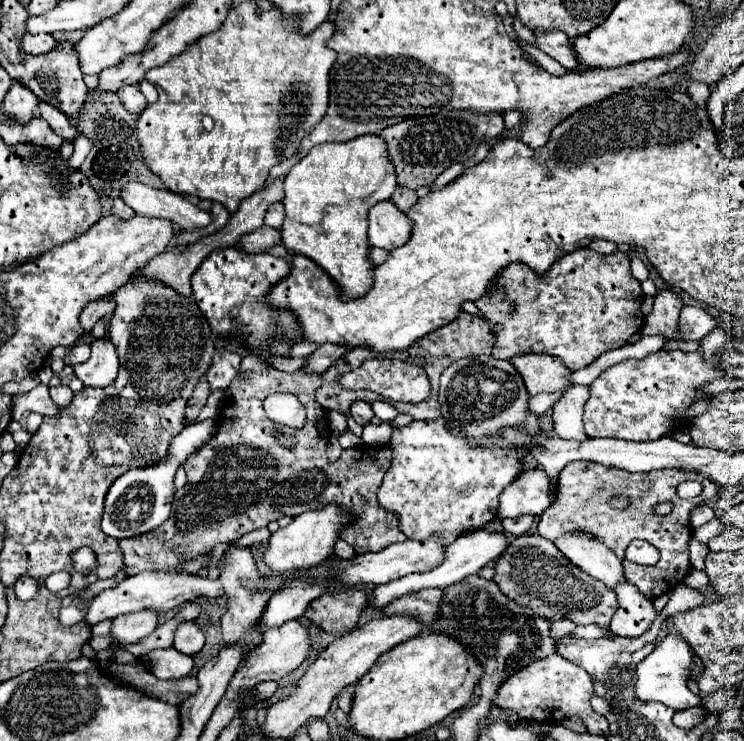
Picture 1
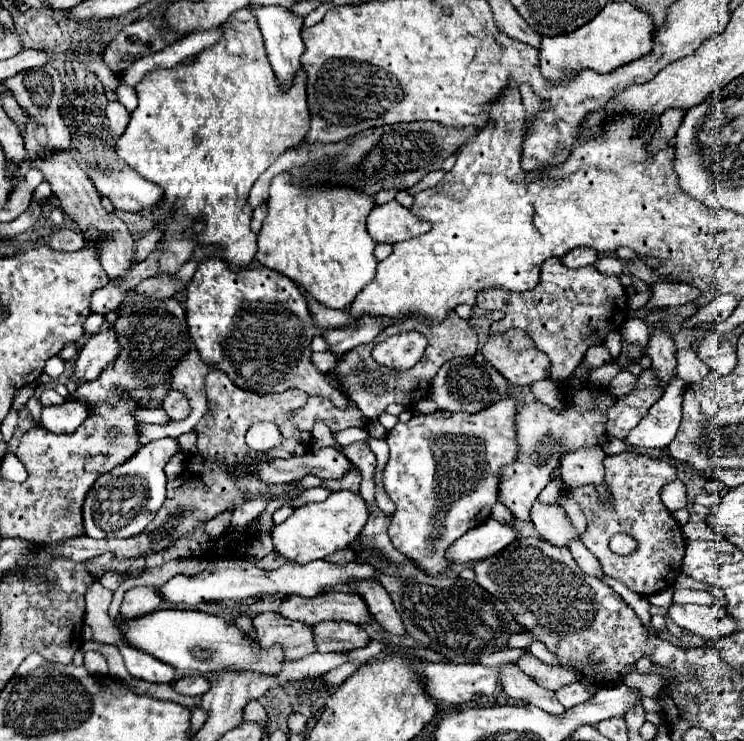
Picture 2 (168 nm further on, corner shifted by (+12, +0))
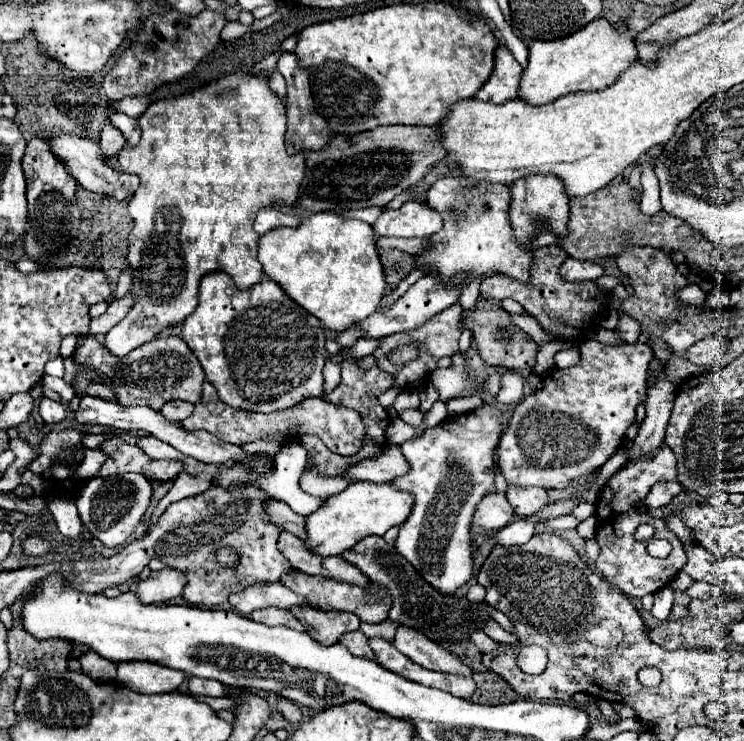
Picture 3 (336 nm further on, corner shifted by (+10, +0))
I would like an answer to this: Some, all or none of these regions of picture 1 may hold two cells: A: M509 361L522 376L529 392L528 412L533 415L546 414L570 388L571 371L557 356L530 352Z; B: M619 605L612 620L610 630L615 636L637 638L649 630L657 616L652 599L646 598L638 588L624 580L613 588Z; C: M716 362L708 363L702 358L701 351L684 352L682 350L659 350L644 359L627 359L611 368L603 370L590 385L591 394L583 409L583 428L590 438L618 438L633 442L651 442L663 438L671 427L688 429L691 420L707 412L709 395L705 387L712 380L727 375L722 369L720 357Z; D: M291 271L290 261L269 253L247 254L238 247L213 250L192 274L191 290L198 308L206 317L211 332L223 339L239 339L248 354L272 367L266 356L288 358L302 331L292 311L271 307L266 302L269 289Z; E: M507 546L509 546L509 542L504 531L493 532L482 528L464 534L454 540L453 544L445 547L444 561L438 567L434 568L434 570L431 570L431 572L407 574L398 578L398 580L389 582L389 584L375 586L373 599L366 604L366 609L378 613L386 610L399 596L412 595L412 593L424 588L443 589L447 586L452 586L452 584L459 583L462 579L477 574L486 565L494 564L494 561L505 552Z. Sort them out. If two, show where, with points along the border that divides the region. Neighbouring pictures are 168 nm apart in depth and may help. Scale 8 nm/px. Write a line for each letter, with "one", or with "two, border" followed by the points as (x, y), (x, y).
A: two, border (565, 390), (542, 391), (539, 394), (529, 396)
B: one
C: one
D: one
E: one

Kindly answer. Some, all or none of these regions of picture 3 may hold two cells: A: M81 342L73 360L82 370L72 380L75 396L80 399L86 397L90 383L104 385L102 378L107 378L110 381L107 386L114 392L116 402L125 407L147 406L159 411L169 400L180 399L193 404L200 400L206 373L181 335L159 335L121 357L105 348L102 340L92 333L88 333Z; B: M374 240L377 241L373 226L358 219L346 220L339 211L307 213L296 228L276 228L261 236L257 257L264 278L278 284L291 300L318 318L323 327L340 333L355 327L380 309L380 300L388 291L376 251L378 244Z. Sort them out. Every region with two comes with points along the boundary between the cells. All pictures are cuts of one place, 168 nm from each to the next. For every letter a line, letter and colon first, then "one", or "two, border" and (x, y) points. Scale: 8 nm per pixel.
A: one
B: one

